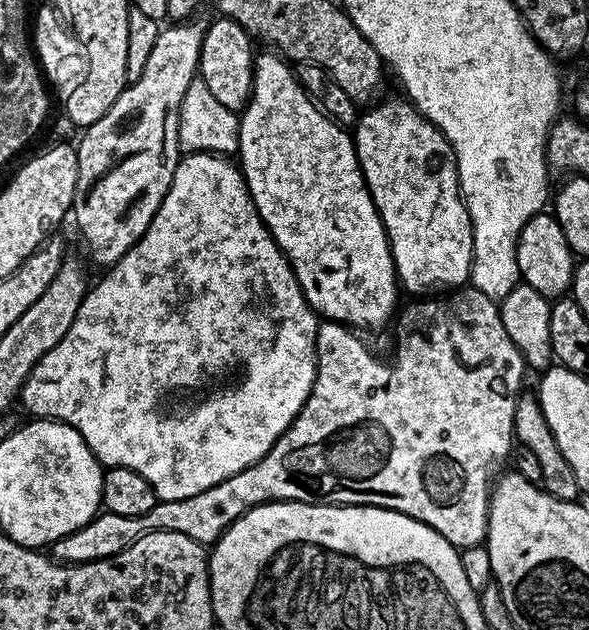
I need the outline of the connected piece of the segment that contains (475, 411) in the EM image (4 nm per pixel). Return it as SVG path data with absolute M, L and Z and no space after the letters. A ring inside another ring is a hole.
M471 286L461 287L452 296L452 300L432 300L436 298L420 298L417 304L412 304L404 313L401 311L395 317L396 340L400 345L396 348L396 357L392 364L384 360L376 360L376 356L359 340L357 333L351 327L339 322L324 322L316 329L316 377L312 383L312 393L306 398L302 410L293 418L291 426L274 442L269 452L246 468L218 482L218 486L210 486L210 490L202 490L202 494L194 494L194 498L181 500L162 500L141 516L123 516L104 510L97 514L86 526L58 538L50 545L50 555L57 564L89 564L102 558L110 558L122 550L126 550L138 538L148 532L177 532L186 534L186 538L194 538L194 542L211 546L216 539L235 522L242 514L260 504L273 502L295 502L297 504L365 504L371 508L385 508L406 514L418 522L433 528L446 542L450 542L457 550L479 548L485 543L488 534L488 497L490 495L490 480L488 471L496 468L508 456L508 451L514 445L514 417L520 387L524 384L526 365L524 356L510 342L510 334L506 334L506 326L502 326L502 318L497 301L490 299L482 290Z

